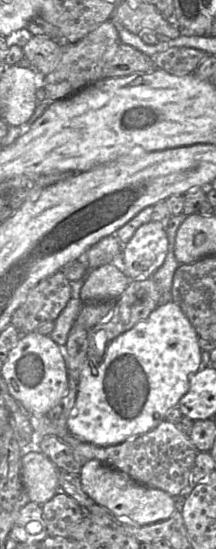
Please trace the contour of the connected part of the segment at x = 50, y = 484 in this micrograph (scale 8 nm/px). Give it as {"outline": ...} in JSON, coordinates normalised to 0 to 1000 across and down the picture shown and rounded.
{"outline":[[[120,823],[97,836],[97,871],[134,913],[199,920],[282,894],[278,860],[194,823]]]}

